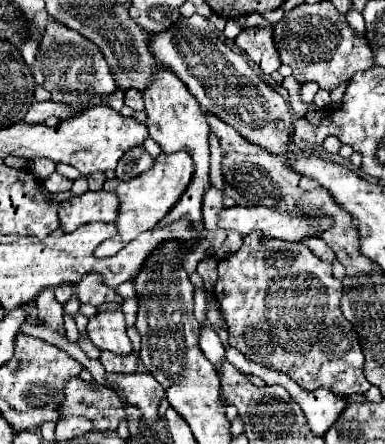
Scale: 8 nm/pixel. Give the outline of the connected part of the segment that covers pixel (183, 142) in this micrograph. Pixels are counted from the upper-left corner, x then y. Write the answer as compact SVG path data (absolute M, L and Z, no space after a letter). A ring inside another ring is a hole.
M155 61L155 75L151 77L149 85L145 85L143 91L143 99L145 99L145 111L147 111L147 129L149 135L159 143L159 147L165 153L175 153L175 151L187 151L195 163L195 175L191 185L187 187L187 191L183 193L183 197L177 201L177 205L171 209L173 213L169 213L163 221L157 223L157 227L165 227L171 225L175 219L187 215L193 223L195 231L203 229L203 217L201 217L201 199L203 193L211 187L209 183L209 143L207 143L207 133L209 133L209 125L205 121L205 111L201 111L201 105L197 103L197 99L189 93L187 85L175 75L171 73L171 69L165 69L161 63Z

